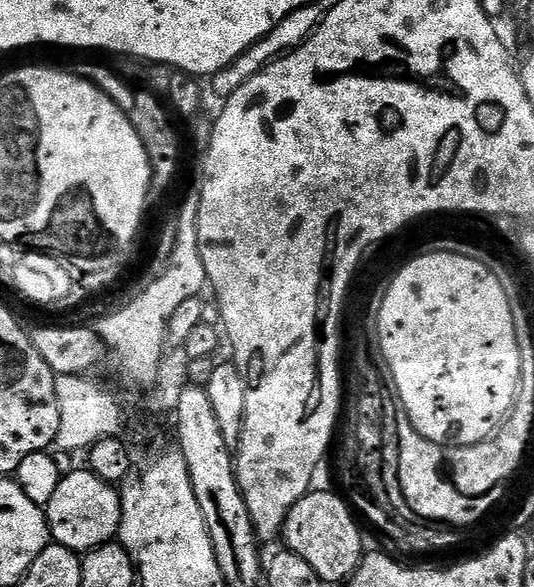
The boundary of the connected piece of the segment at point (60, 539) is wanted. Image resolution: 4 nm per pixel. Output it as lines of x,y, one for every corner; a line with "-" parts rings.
90,470
71,472
62,477
53,493
53,498
45,505
47,531
56,544
80,554
112,543
119,535
119,523
123,513
123,501
116,485
107,484

